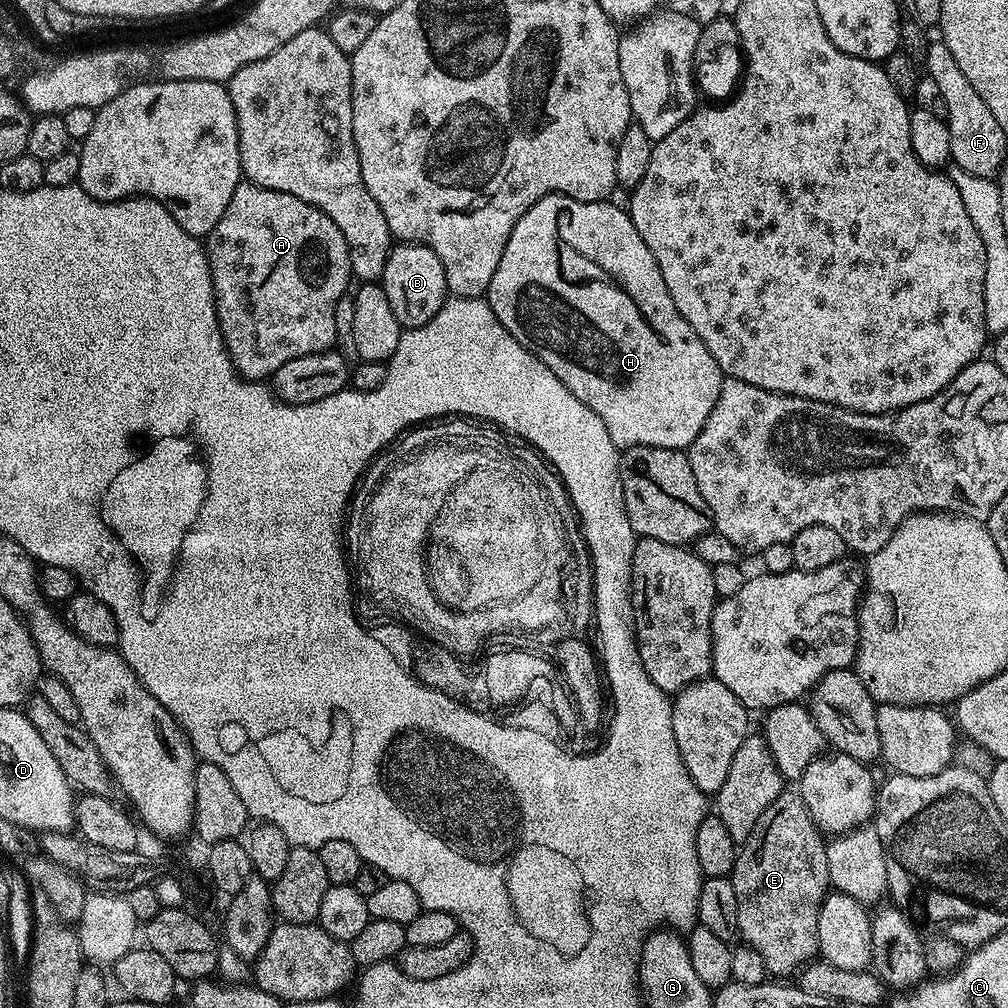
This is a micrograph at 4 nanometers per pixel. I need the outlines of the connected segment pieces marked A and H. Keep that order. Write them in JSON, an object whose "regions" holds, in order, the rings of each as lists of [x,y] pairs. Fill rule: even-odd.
{"regions":[[[[242,182],[234,190],[234,198],[230,198],[230,206],[226,206],[226,214],[218,218],[218,226],[214,226],[214,230],[208,233],[206,251],[216,299],[216,317],[220,323],[224,348],[228,351],[228,357],[232,359],[232,364],[243,379],[253,382],[267,381],[276,373],[278,366],[290,362],[290,358],[302,358],[306,354],[326,352],[337,343],[334,310],[340,299],[349,291],[348,280],[353,279],[352,263],[346,246],[346,238],[342,238],[342,230],[338,230],[338,226],[334,226],[334,222],[330,222],[330,218],[322,214],[322,210],[310,206],[310,202],[302,202],[302,198],[294,198],[294,194],[282,194],[251,182]]],[[[559,194],[534,202],[534,206],[530,206],[530,210],[526,210],[526,214],[518,218],[518,226],[514,226],[510,242],[506,242],[506,250],[502,250],[502,262],[498,262],[494,278],[490,278],[486,299],[498,322],[502,322],[502,326],[506,326],[506,330],[510,330],[510,334],[514,334],[514,338],[518,338],[518,342],[522,342],[526,350],[530,350],[543,364],[550,366],[550,370],[558,374],[562,386],[566,386],[566,390],[570,390],[570,394],[574,394],[578,402],[586,402],[586,406],[590,406],[590,410],[594,410],[594,414],[602,418],[602,426],[606,426],[610,442],[614,442],[616,448],[623,450],[641,444],[686,450],[692,445],[694,438],[698,438],[702,426],[706,426],[706,418],[710,418],[710,410],[714,410],[718,402],[726,377],[718,362],[714,362],[714,354],[706,350],[706,342],[702,342],[702,338],[694,334],[694,326],[690,326],[690,322],[686,322],[682,314],[678,314],[678,306],[674,306],[674,298],[670,298],[670,290],[666,290],[662,270],[654,254],[650,254],[650,246],[642,242],[642,234],[634,230],[631,215],[612,203],[608,200],[582,202]]]]}

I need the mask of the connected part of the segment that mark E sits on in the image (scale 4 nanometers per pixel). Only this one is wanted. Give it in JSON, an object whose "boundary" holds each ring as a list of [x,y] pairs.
{"boundary":[[[796,790],[780,792],[758,818],[750,838],[739,845],[730,877],[734,894],[738,897],[738,936],[758,954],[758,958],[762,958],[766,970],[773,977],[788,978],[784,976],[791,972],[799,973],[817,955],[820,946],[818,914],[830,891],[826,870],[827,849],[825,837],[810,818],[810,810],[806,810],[806,802],[802,802]]]}

